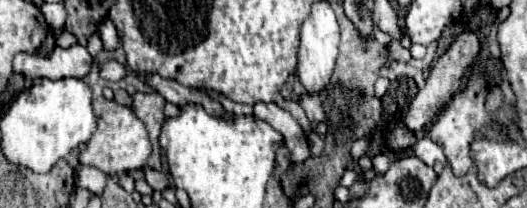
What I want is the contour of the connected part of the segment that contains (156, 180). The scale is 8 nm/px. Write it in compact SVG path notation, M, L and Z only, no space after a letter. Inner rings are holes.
M143 166L141 170L143 170L143 174L145 174L145 180L147 180L147 184L149 184L153 190L165 190L165 188L169 186L167 178L165 178L161 172L157 172L157 170L149 168L149 166Z

